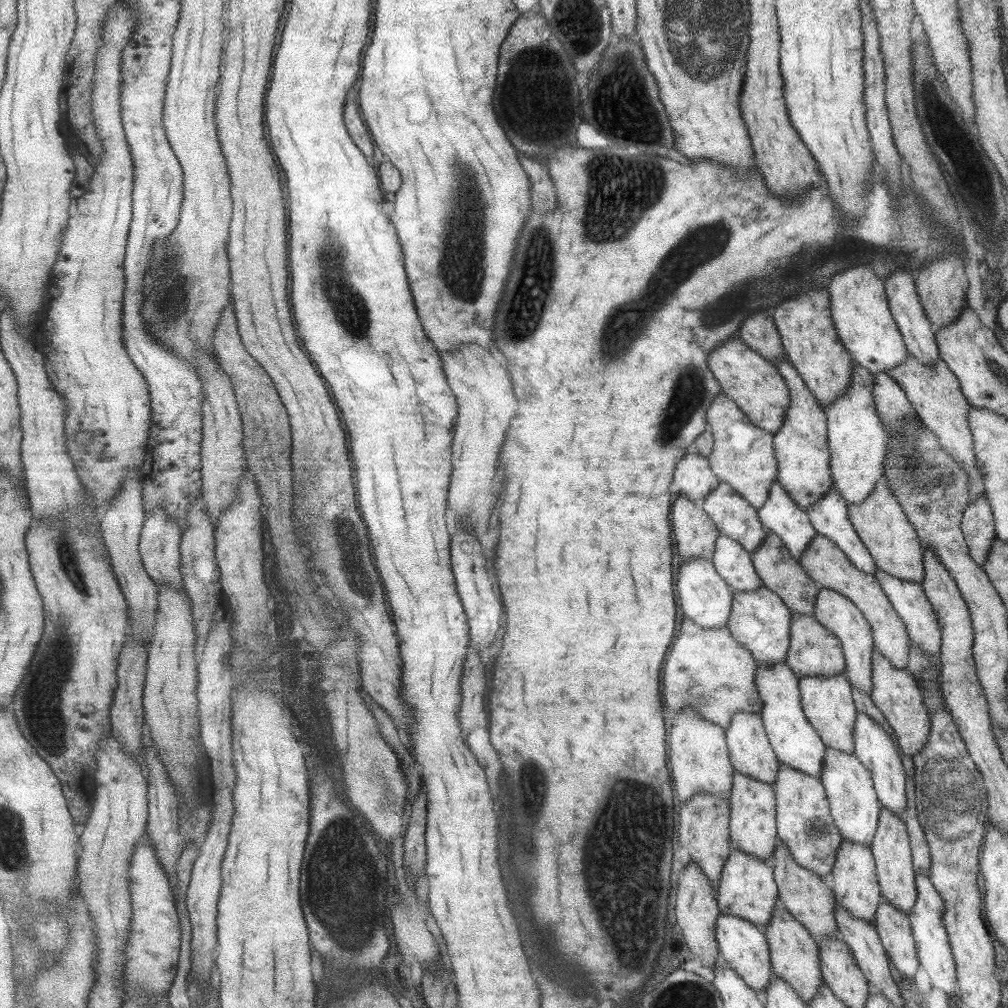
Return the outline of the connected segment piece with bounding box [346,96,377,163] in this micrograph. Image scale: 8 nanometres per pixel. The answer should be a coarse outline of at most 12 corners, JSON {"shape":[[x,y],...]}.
{"shape":[[354,96],[346,104],[346,123],[369,160],[377,142]]}

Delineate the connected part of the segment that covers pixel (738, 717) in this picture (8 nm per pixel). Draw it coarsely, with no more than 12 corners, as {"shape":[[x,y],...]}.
{"shape":[[760,713],[725,729],[735,770],[775,788],[780,761]]}

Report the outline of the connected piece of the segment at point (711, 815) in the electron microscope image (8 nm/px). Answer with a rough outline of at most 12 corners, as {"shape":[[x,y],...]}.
{"shape":[[696,794],[678,840],[716,890],[732,852],[730,804]]}

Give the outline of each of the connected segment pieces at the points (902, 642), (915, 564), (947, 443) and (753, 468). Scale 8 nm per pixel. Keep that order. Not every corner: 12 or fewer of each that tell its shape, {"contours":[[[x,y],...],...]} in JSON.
{"contours":[[[819,533],[800,556],[863,612],[875,650],[906,669],[911,638],[874,575]],[[892,489],[848,503],[877,568],[922,585],[925,550]],[[910,352],[886,373],[968,476],[968,502],[985,494],[968,412],[941,358]],[[724,393],[707,410],[710,468],[754,508],[777,480],[773,434]]]}

